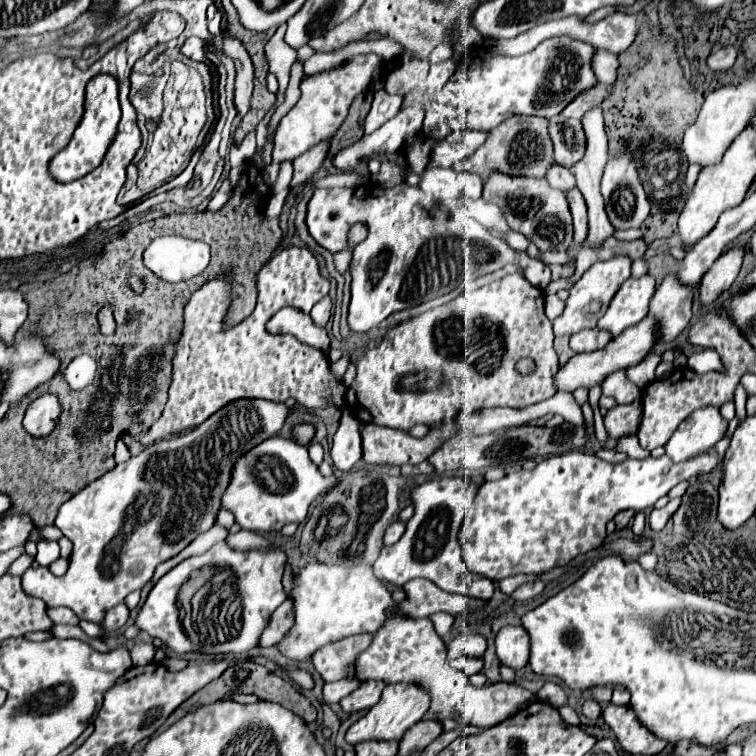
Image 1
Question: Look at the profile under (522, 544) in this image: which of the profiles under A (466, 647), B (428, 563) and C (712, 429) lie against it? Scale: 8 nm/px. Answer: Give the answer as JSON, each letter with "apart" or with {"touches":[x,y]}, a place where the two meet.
{"A":"apart","B":{"touches":[461,549]},"C":{"touches":[687,459]}}

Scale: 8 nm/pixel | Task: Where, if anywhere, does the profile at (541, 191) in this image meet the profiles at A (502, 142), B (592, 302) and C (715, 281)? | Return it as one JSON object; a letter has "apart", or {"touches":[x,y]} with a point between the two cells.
{"A":{"touches":[512,176]},"B":"apart","C":"apart"}

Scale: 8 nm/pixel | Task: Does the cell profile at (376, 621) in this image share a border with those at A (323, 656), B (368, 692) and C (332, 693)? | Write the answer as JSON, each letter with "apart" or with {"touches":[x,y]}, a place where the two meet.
{"A":{"touches":[343,639]},"B":{"touches":[375,680]},"C":{"touches":[356,680]}}

